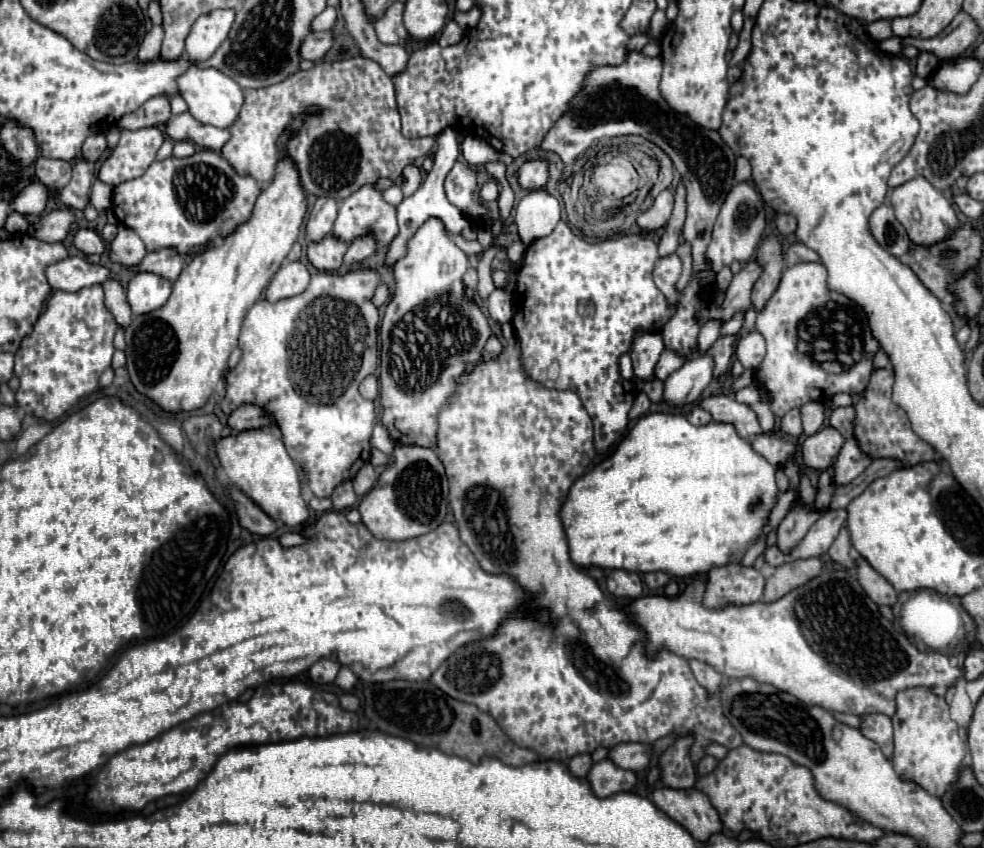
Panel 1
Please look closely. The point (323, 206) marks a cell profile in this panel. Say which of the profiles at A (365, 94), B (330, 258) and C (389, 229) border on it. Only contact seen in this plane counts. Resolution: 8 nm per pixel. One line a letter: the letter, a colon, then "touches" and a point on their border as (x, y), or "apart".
A: touches (329, 197)
B: touches (319, 240)
C: touches (335, 218)

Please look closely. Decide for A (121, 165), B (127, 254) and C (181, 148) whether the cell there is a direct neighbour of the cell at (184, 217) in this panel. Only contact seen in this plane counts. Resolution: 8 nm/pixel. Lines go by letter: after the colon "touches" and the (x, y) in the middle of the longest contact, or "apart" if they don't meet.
A: touches (136, 177)
B: touches (136, 234)
C: touches (185, 156)

